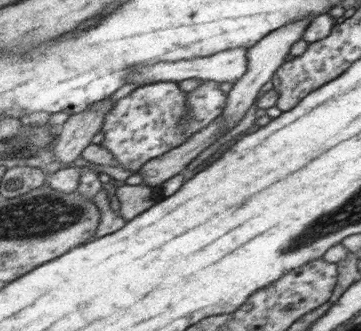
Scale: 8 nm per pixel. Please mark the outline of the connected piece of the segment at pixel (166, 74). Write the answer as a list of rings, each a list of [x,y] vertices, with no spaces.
[[[243,47],[221,51],[210,57],[180,60],[178,63],[156,63],[156,67],[144,67],[130,79],[136,85],[187,79],[235,84],[248,73],[248,50]]]

